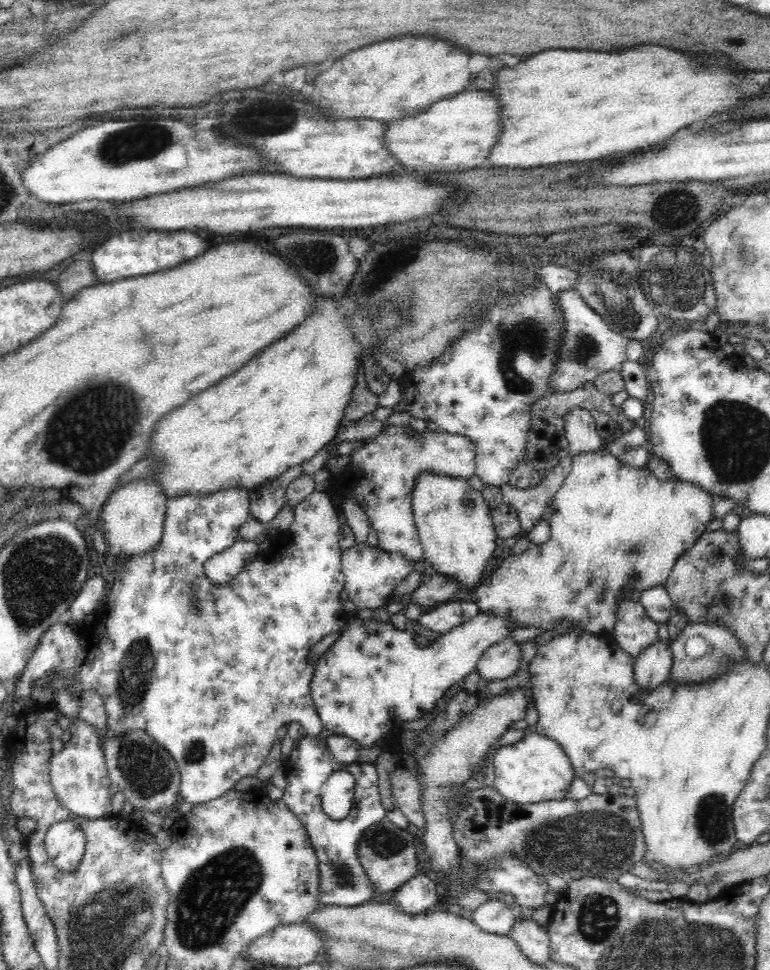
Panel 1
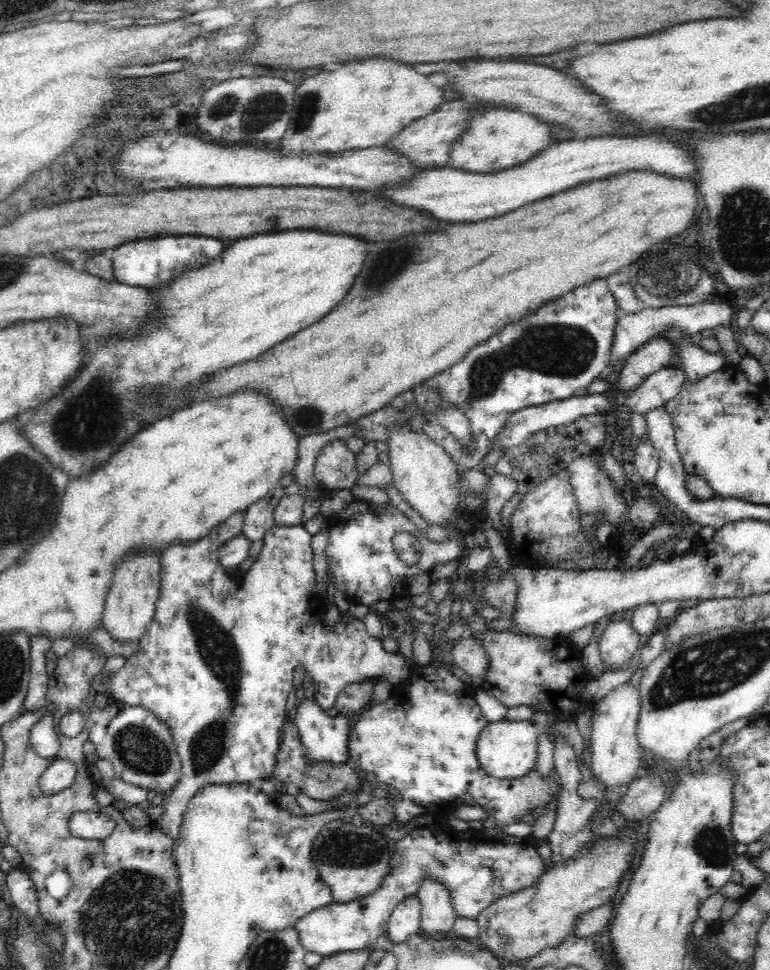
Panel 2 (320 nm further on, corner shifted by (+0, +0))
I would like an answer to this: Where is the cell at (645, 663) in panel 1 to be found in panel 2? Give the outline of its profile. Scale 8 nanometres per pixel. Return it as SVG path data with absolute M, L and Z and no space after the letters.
M628 683L617 686L592 706L592 731L589 738L591 758L588 767L592 777L606 787L610 796L610 807L614 805L615 798L639 778L638 769L643 766L636 736L638 708L638 691Z

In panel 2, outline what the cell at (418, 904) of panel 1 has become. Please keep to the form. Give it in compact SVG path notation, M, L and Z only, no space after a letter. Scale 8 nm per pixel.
M416 895L405 898L390 915L387 932L394 944L406 942L412 935L420 934L421 902Z

